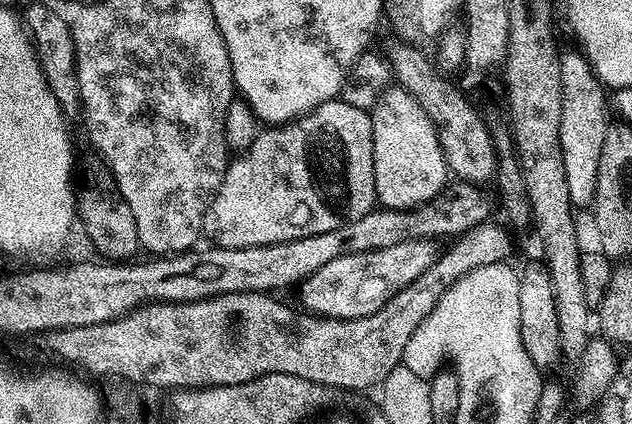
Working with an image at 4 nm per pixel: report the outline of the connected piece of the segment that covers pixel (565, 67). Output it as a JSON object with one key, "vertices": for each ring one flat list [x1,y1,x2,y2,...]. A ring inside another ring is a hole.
{"vertices":[[577,51,560,59,562,105,560,106,560,150,564,158,564,178,568,178,568,198,575,209,589,209,596,194,596,170,600,170,600,150,608,127,608,92]]}

